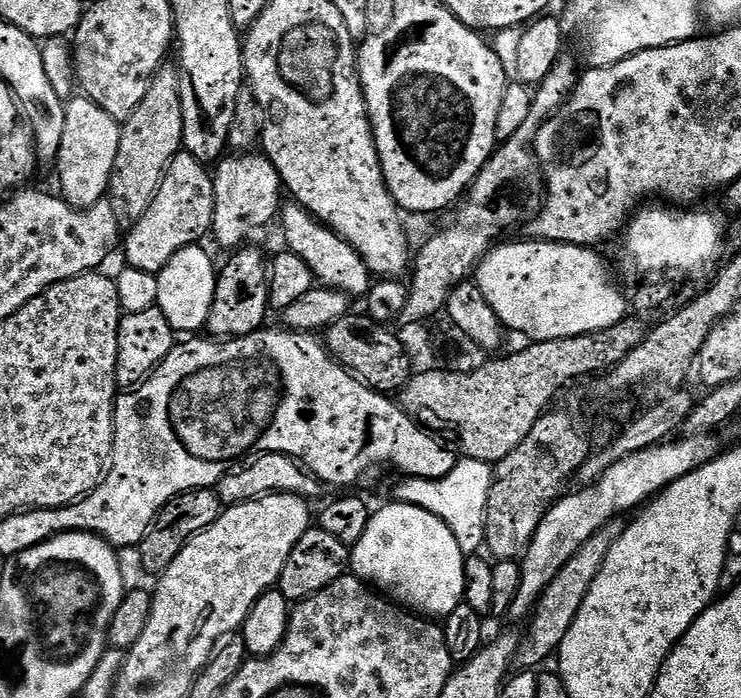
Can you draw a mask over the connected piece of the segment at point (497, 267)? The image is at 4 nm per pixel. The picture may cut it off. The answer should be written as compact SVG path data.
M539 238L518 244L495 245L477 265L474 282L482 291L486 302L498 314L502 325L509 331L528 336L528 340L554 341L558 338L578 337L584 332L601 332L625 319L630 310L627 297L610 284L608 268L595 253L583 245L554 243Z

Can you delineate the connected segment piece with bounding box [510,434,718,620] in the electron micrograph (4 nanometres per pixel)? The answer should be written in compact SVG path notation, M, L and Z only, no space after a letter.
M684 434L680 437L681 440L672 438L665 443L656 444L653 448L632 453L620 462L614 462L593 484L581 487L581 492L572 492L569 496L561 495L549 507L548 513L542 518L538 530L532 535L532 541L523 553L520 585L510 609L510 616L516 620L522 616L527 617L535 608L548 583L554 578L554 574L558 574L558 570L562 570L562 566L566 566L572 555L602 526L624 514L620 512L631 513L639 509L657 492L707 464L718 454L718 447L716 448L715 442L711 440L711 435Z

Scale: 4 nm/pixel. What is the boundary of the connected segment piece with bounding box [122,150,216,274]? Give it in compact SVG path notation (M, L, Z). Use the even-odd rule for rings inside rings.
M183 150L168 163L154 202L150 202L148 209L135 221L136 225L129 232L127 229L123 237L122 253L128 259L125 260L127 267L159 274L178 250L197 243L201 239L199 236L209 235L216 195L213 177L209 169L207 172L204 168L207 167L198 158Z

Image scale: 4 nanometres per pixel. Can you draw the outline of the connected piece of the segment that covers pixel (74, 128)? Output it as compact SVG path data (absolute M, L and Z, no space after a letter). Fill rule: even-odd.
M83 94L73 95L65 103L64 117L66 126L62 130L62 146L54 161L54 167L60 171L59 191L63 199L76 208L89 208L109 195L122 124Z

